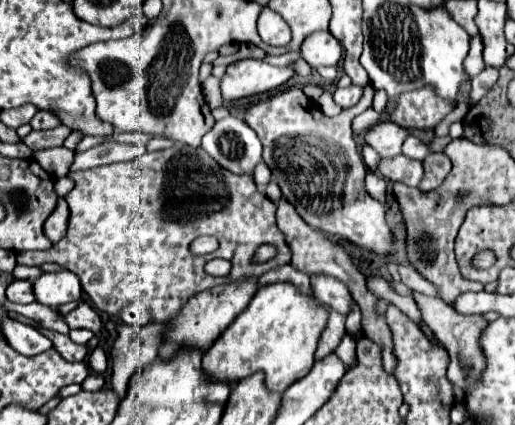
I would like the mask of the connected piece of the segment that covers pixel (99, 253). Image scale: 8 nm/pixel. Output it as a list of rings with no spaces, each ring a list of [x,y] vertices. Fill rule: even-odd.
[[[176,143],[174,147],[144,153],[126,163],[110,163],[88,171],[68,173],[68,177],[76,181],[76,187],[66,195],[66,203],[70,207],[66,237],[62,237],[62,241],[54,243],[46,251],[16,255],[20,257],[20,265],[38,267],[42,263],[58,263],[64,269],[70,269],[80,277],[82,289],[88,293],[94,307],[108,315],[118,315],[124,307],[138,301],[144,309],[148,309],[152,321],[162,323],[176,317],[186,301],[190,301],[190,297],[206,289],[222,285],[228,279],[240,281],[242,277],[260,277],[262,273],[282,263],[290,263],[290,249],[284,243],[284,235],[276,227],[276,205],[256,189],[250,175],[228,173],[226,169],[218,167],[218,163],[200,147],[192,149],[188,145]],[[202,235],[216,237],[220,247],[208,255],[194,255],[190,251],[190,245],[196,237]],[[264,243],[274,245],[278,253],[264,263],[256,263],[256,249]],[[216,257],[228,259],[232,263],[228,277],[212,277],[204,271],[204,265]]]

